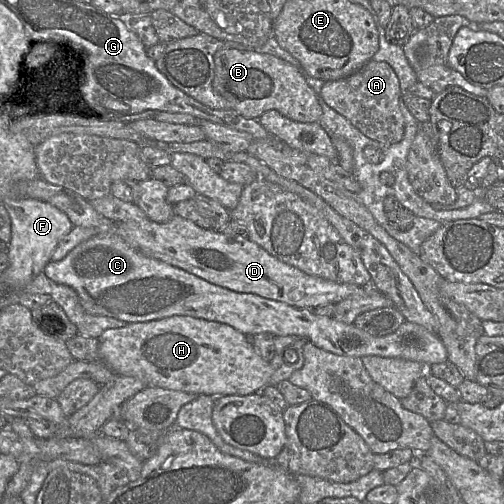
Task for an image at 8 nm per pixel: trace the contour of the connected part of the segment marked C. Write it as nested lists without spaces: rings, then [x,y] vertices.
[[[41,177],[17,182],[11,187],[11,197],[50,203],[63,211],[74,226],[96,230],[94,237],[77,245],[64,259],[51,260],[43,270],[52,281],[73,288],[82,307],[89,314],[115,318],[127,324],[171,316],[191,316],[228,324],[246,336],[260,333],[296,335],[309,339],[323,350],[341,356],[401,358],[427,366],[447,361],[447,350],[440,337],[414,322],[405,320],[393,333],[374,336],[354,324],[319,316],[309,309],[299,309],[257,294],[232,291],[146,256],[119,236],[116,233],[116,223],[99,214],[89,201],[74,191],[48,183]]]

